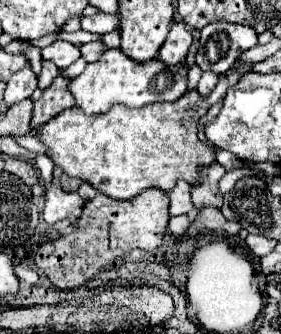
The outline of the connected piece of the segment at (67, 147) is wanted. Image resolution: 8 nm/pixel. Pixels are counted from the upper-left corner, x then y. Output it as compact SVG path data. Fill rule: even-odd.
M251 66L229 70L219 78L217 88L205 100L201 100L197 90L191 90L175 102L147 104L141 108L121 104L99 116L87 116L81 108L73 106L41 126L35 136L49 148L55 166L63 168L69 176L89 182L97 192L115 200L131 200L147 188L159 188L169 194L179 178L197 186L201 182L201 168L215 162L215 150L197 136L199 120L207 114L211 104L223 100L227 88L249 70Z

